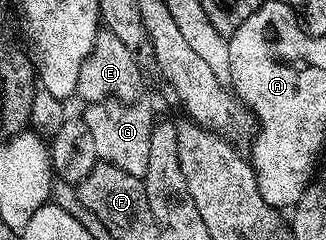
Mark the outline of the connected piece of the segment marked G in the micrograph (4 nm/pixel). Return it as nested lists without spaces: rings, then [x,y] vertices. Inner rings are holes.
[[[143,100],[119,102],[91,102],[80,116],[88,124],[88,132],[96,143],[99,159],[107,166],[115,166],[132,176],[145,179],[148,172],[148,152],[152,145],[152,128],[156,121],[154,110]]]

